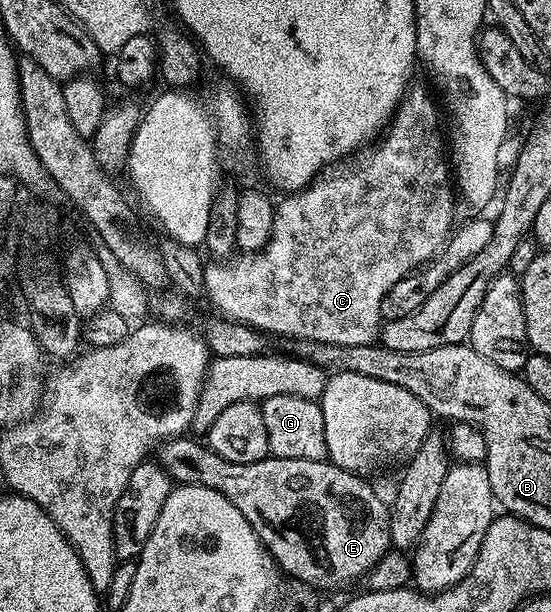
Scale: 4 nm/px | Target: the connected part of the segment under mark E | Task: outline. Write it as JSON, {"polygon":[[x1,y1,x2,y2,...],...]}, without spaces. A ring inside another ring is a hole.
{"polygon":[[179,437,167,439,156,451,156,461,170,474,175,484,195,483,208,489,216,489,252,525,259,539,270,552,275,563,283,572,286,571,291,580,301,580,310,583,317,589,323,587,338,587,341,583,350,583,353,579,361,580,380,560,391,550,390,541,390,513,388,503,374,492,374,487,363,476,336,466,326,459,316,461,304,461,303,459,275,459,267,457,251,463,237,463,236,461,224,461,205,442,197,443,191,437],[311,507,322,520,318,527,322,530,322,536,318,543,322,546,322,555,326,558,326,567,314,567,314,555,306,544,306,535,302,532,302,523,306,519,306,510]]}

